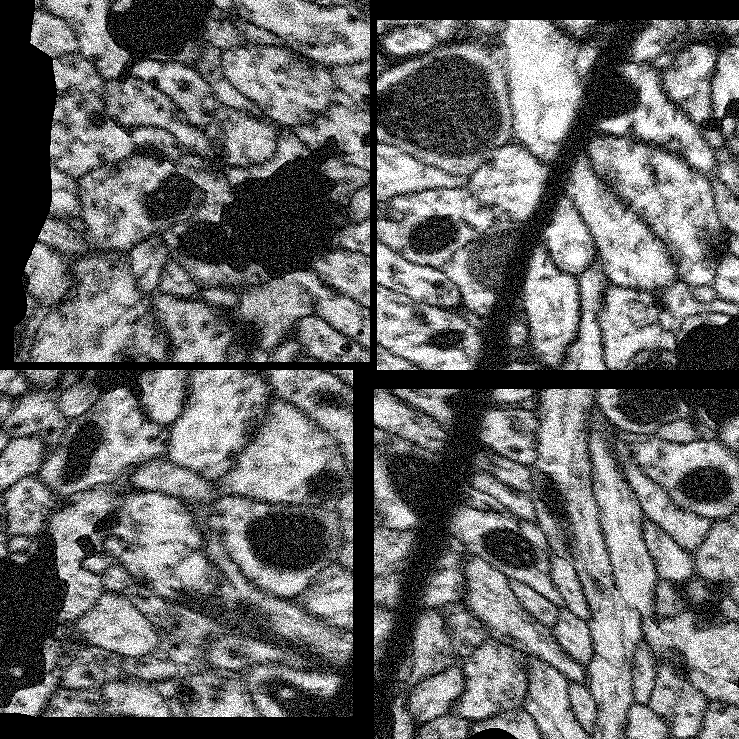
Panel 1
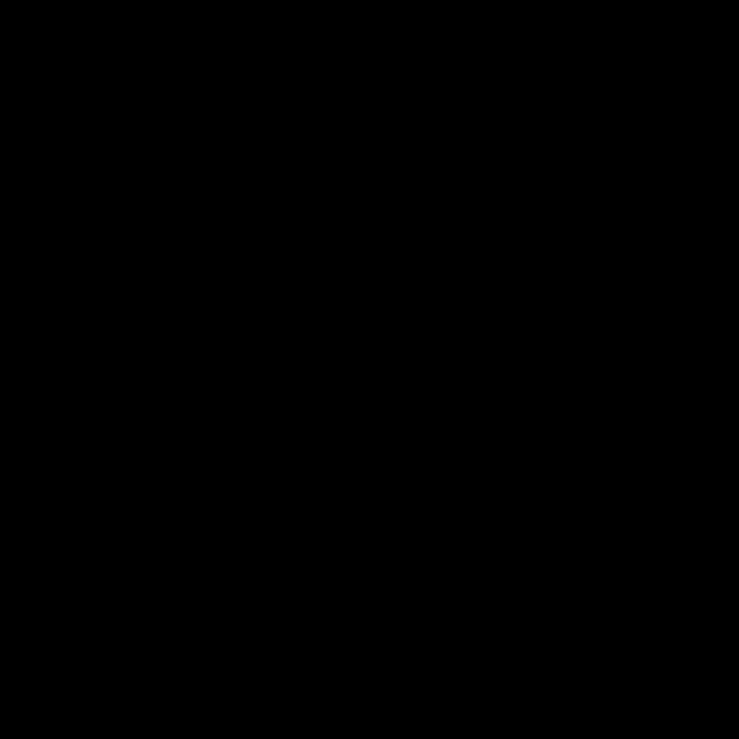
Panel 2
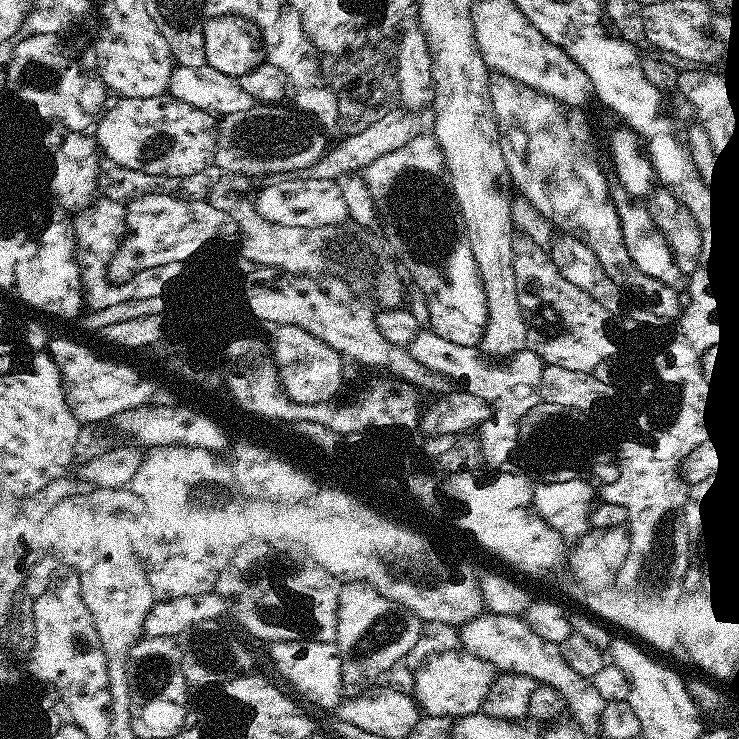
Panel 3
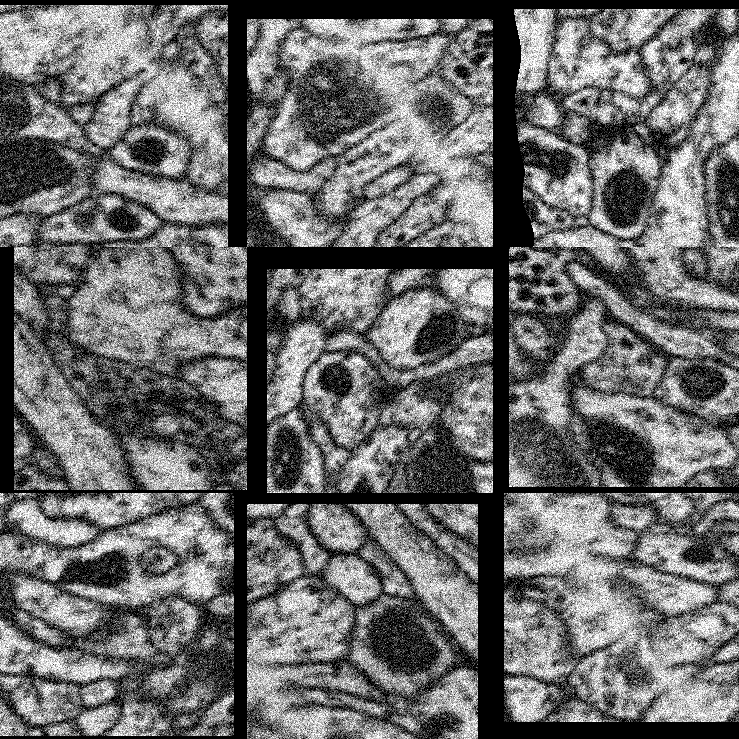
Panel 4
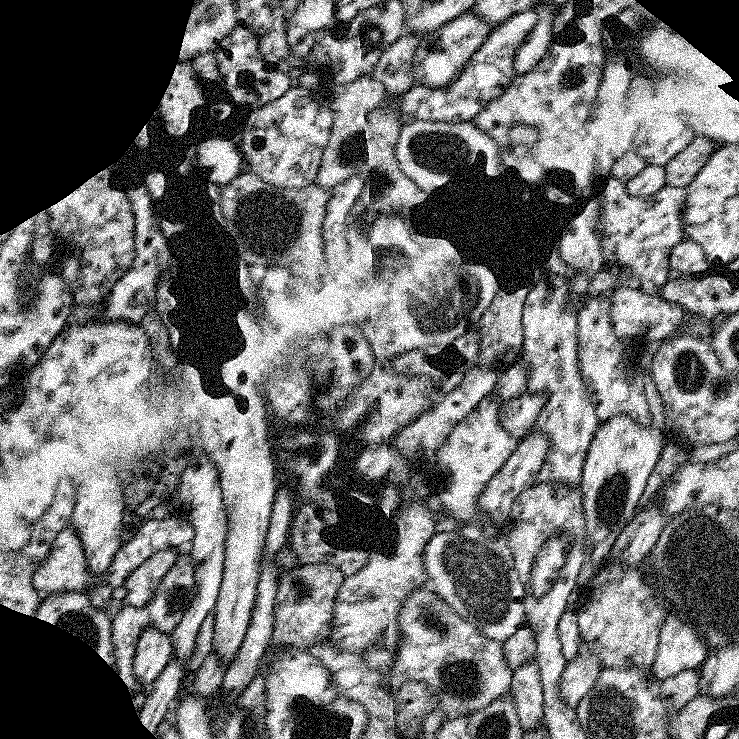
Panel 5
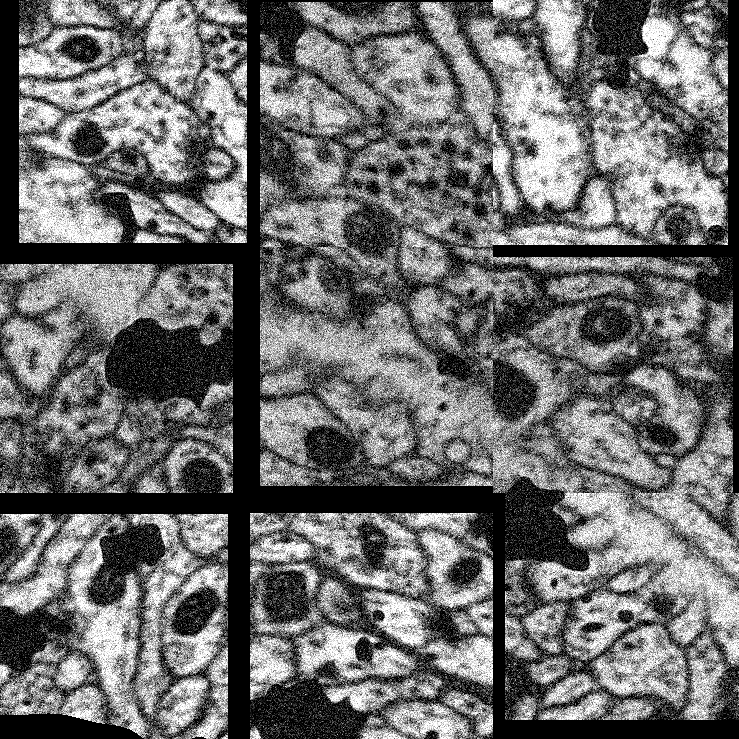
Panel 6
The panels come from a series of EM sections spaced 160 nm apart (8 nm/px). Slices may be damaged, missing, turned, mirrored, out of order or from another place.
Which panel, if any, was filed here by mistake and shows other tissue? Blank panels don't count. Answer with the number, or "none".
none

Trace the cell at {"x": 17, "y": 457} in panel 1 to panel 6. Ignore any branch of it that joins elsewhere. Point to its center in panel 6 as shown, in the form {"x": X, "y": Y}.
{"x": 35, "y": 297}

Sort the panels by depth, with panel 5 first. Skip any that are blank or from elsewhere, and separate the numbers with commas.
5, 4, 6, 3, 1

